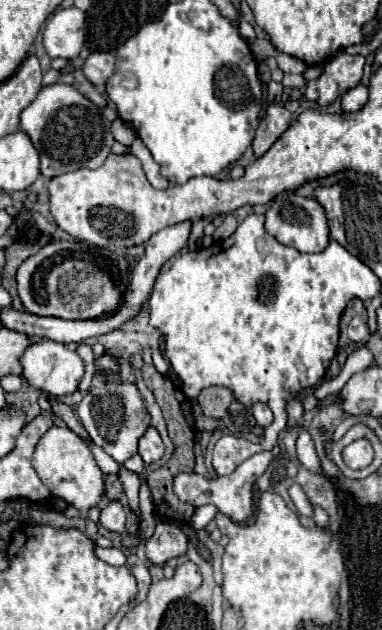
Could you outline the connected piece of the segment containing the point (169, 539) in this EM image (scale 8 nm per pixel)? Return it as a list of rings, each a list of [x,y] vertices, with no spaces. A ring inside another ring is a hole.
[[[158,521],[155,524],[155,532],[153,532],[153,536],[149,536],[147,540],[145,540],[145,556],[147,556],[147,560],[151,562],[151,564],[165,564],[169,558],[177,558],[177,556],[181,556],[181,554],[185,554],[187,552],[187,536],[183,534],[180,525],[176,522],[170,521]]]

